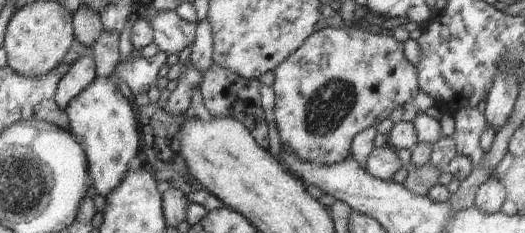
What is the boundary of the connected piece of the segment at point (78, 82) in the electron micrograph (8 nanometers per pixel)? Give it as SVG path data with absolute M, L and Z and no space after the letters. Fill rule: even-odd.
M80 50L82 58L70 66L70 71L60 80L56 90L55 102L62 110L69 106L81 91L84 91L97 77L96 64L90 51Z

